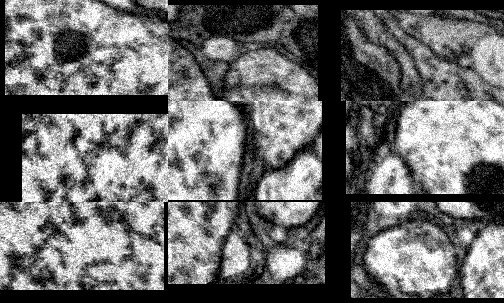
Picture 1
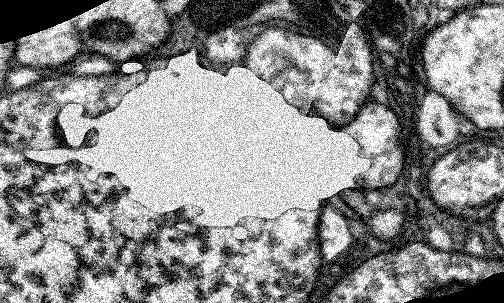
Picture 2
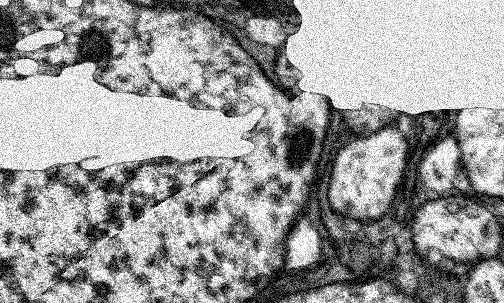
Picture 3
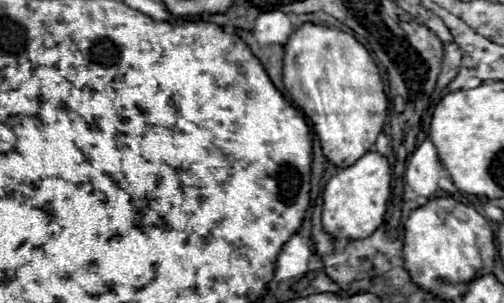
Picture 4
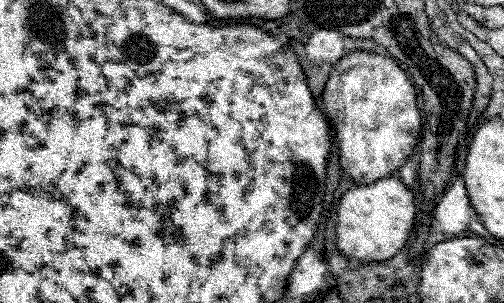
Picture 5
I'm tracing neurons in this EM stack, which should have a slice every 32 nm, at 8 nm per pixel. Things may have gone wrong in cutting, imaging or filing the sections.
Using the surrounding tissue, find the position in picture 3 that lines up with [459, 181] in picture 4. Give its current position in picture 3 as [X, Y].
[475, 184]

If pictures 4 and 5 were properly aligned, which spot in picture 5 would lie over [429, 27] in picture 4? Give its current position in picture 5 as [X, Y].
[458, 49]

